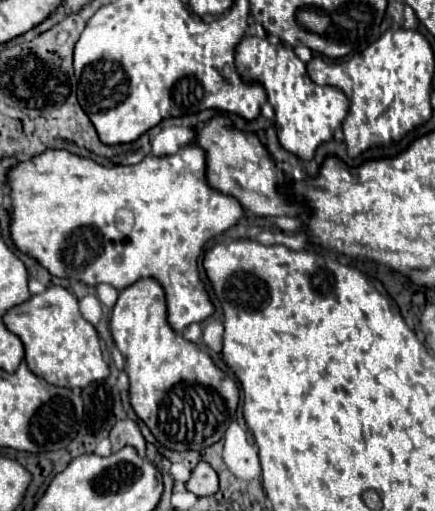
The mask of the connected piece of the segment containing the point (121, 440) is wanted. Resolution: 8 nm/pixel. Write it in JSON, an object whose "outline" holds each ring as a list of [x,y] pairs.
{"outline":[[[124,419],[124,421],[118,421],[112,431],[110,431],[110,441],[112,441],[112,451],[118,451],[126,445],[134,447],[140,455],[146,453],[146,441],[140,433],[140,427],[136,421],[132,419]]]}

